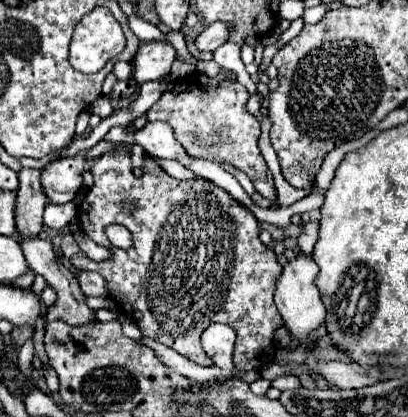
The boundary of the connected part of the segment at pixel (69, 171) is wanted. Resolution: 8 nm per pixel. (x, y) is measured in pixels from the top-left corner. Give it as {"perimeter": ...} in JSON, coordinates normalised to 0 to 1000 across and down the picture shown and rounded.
{"perimeter":[[[208,367],[140,381],[140,386],[125,386],[100,410],[100,444],[125,487],[145,492],[145,487],[169,487],[184,477],[189,458],[199,453],[203,381],[208,381]]]}

